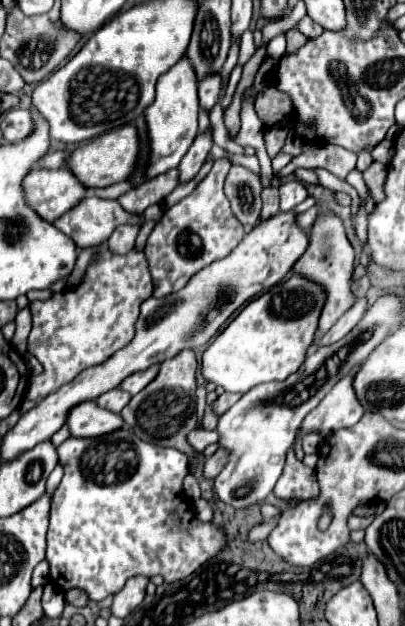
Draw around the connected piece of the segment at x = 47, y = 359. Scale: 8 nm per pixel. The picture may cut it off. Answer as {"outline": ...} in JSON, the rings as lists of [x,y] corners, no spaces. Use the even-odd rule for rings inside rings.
{"outline":[[[103,250],[99,260],[89,264],[87,272],[85,272],[85,276],[83,276],[83,280],[77,288],[57,292],[45,302],[31,302],[29,306],[31,306],[31,312],[33,312],[33,328],[31,328],[31,334],[29,334],[27,350],[41,362],[43,372],[31,378],[29,388],[27,388],[27,398],[29,400],[41,400],[41,398],[49,396],[51,392],[57,392],[61,386],[75,380],[85,368],[105,362],[117,350],[127,346],[135,336],[139,306],[145,298],[151,296],[151,290],[153,290],[153,282],[151,282],[143,252],[131,250],[125,256],[117,256],[109,250]]]}

